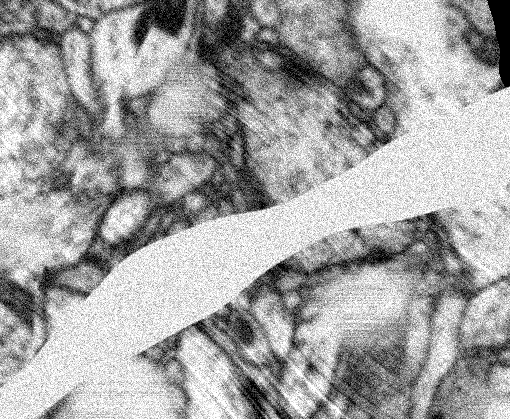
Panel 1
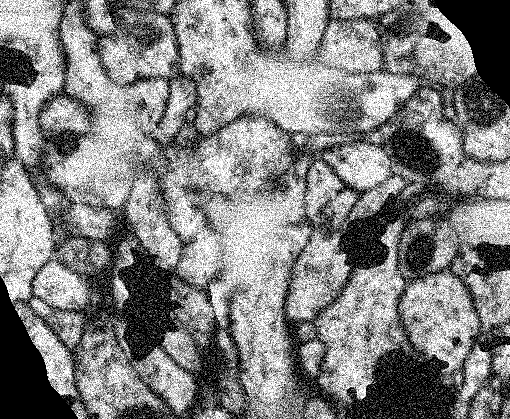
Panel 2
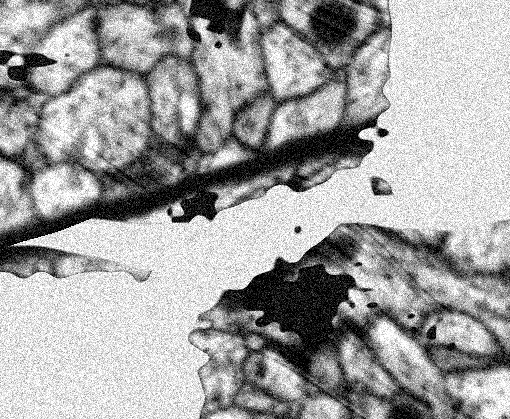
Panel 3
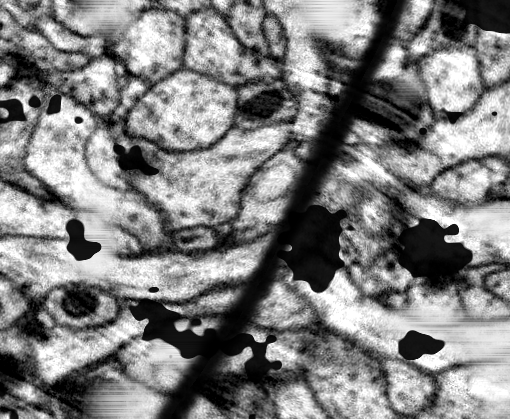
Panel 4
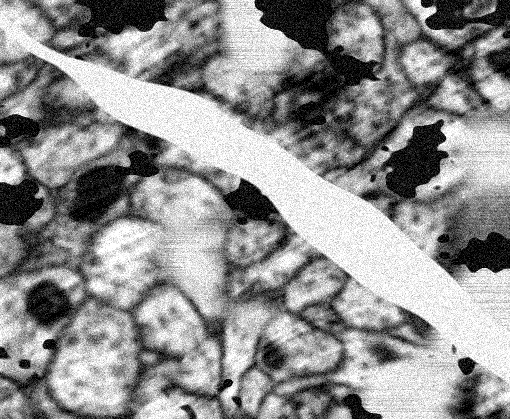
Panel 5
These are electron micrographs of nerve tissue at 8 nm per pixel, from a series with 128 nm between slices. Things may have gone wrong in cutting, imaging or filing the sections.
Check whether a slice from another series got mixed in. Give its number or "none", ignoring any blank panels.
1

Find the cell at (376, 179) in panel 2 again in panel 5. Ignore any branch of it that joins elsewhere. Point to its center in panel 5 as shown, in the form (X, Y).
(172, 325)

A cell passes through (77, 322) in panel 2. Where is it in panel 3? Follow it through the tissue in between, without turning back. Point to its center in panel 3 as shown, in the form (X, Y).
(251, 397)

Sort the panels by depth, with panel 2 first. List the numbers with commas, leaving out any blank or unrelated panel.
2, 4, 3, 5

